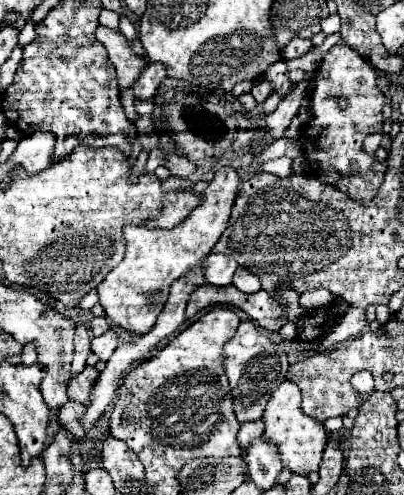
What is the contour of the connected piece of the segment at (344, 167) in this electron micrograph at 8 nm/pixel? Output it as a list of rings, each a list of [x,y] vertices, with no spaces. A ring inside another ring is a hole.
[[[344,42],[334,44],[320,68],[316,70],[316,86],[312,90],[312,122],[304,130],[304,150],[310,168],[316,174],[322,174],[326,168],[338,168],[342,178],[338,180],[336,188],[346,192],[356,202],[370,202],[372,196],[378,192],[386,164],[378,162],[376,156],[370,156],[362,150],[362,142],[366,136],[382,130],[382,106],[384,94],[376,84],[374,68],[368,60],[358,56],[354,48]],[[342,96],[348,100],[346,108],[338,108],[336,98]]]

